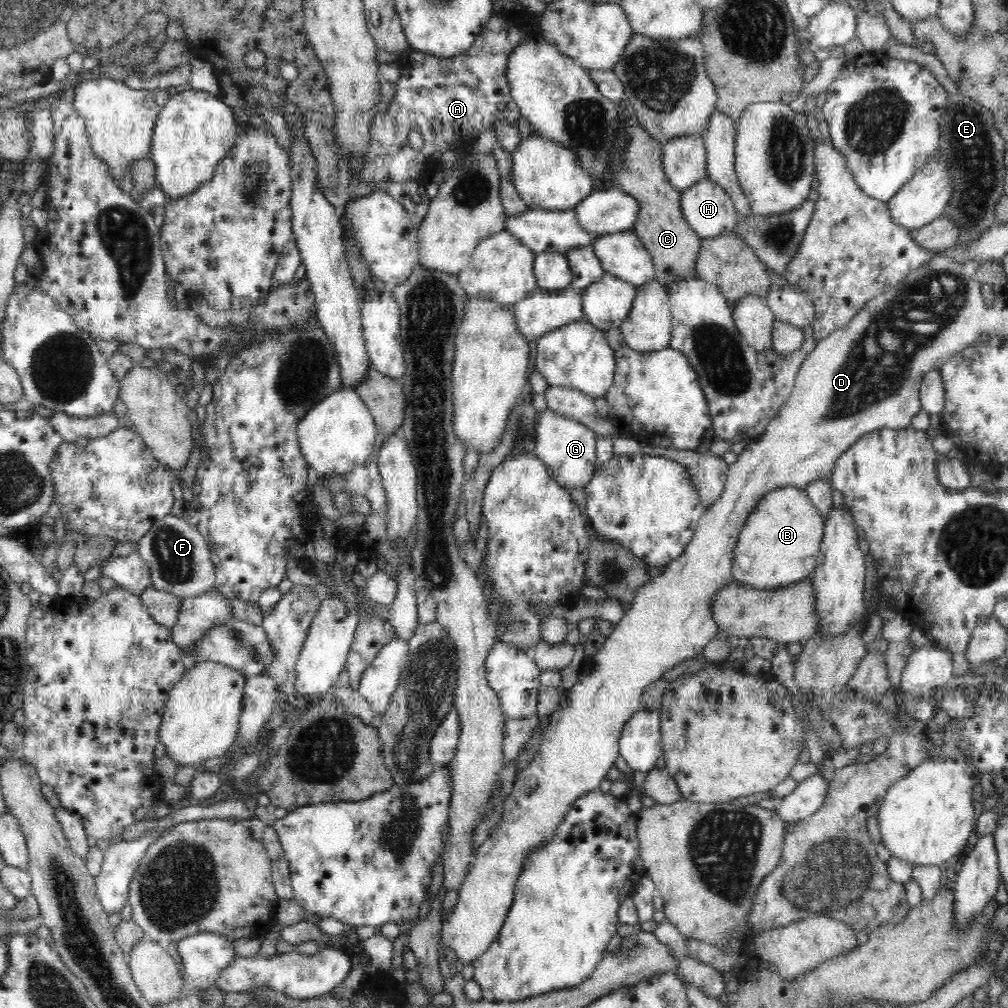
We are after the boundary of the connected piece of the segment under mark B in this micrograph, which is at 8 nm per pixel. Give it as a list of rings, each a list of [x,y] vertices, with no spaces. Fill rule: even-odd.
[[[788,485],[771,490],[750,512],[738,536],[734,549],[734,560],[731,571],[733,580],[755,589],[783,589],[788,585],[807,579],[815,566],[823,539],[825,518],[808,499],[805,489]]]

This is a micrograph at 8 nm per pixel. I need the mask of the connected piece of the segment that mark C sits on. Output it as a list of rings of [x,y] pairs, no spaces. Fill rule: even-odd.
[[[626,120],[626,132],[628,132],[628,144],[620,168],[613,173],[612,186],[620,188],[622,192],[638,201],[639,213],[632,230],[651,254],[656,281],[664,285],[667,290],[672,281],[684,277],[696,277],[696,258],[703,239],[683,217],[681,191],[674,188],[664,174],[663,144],[648,134],[639,120],[635,122]]]

